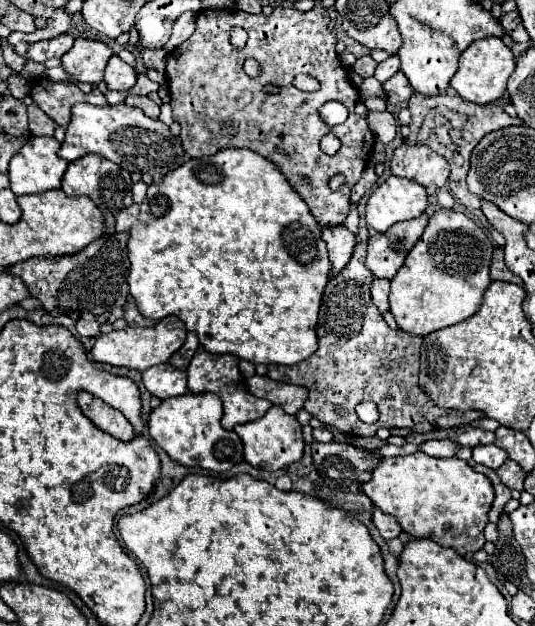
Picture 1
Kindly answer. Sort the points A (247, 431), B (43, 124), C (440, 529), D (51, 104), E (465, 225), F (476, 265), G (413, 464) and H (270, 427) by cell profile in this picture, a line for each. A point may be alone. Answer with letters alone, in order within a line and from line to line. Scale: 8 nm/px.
A H
B
C G
D
E F

